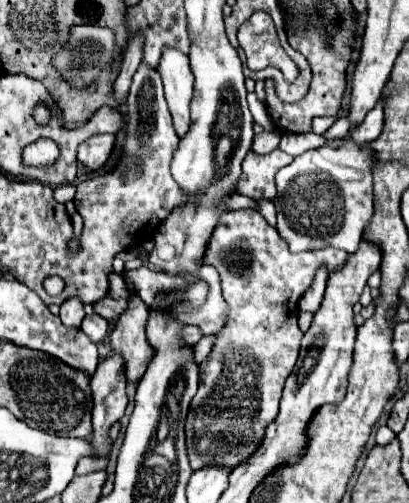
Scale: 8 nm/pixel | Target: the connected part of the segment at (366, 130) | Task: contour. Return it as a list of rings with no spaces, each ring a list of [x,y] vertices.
[[[376,106],[362,122],[360,126],[352,126],[350,128],[350,136],[354,136],[354,140],[358,144],[368,144],[372,140],[376,140],[382,132],[382,122],[384,122],[384,114],[382,114],[382,106]]]

